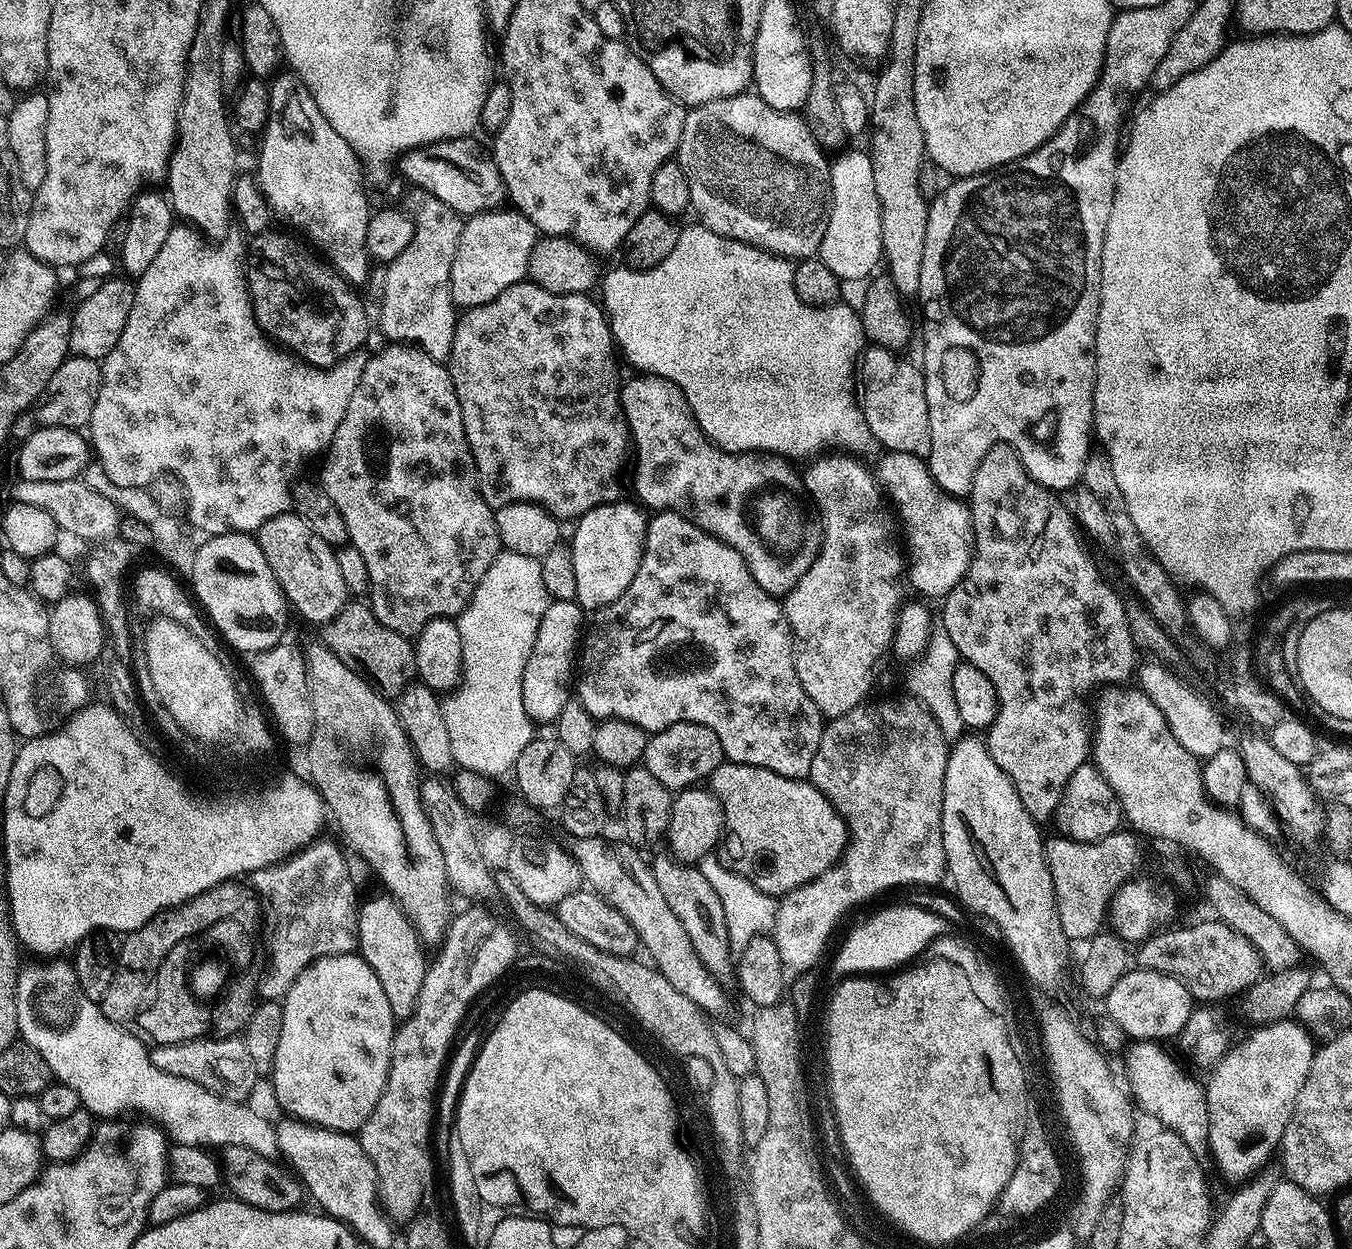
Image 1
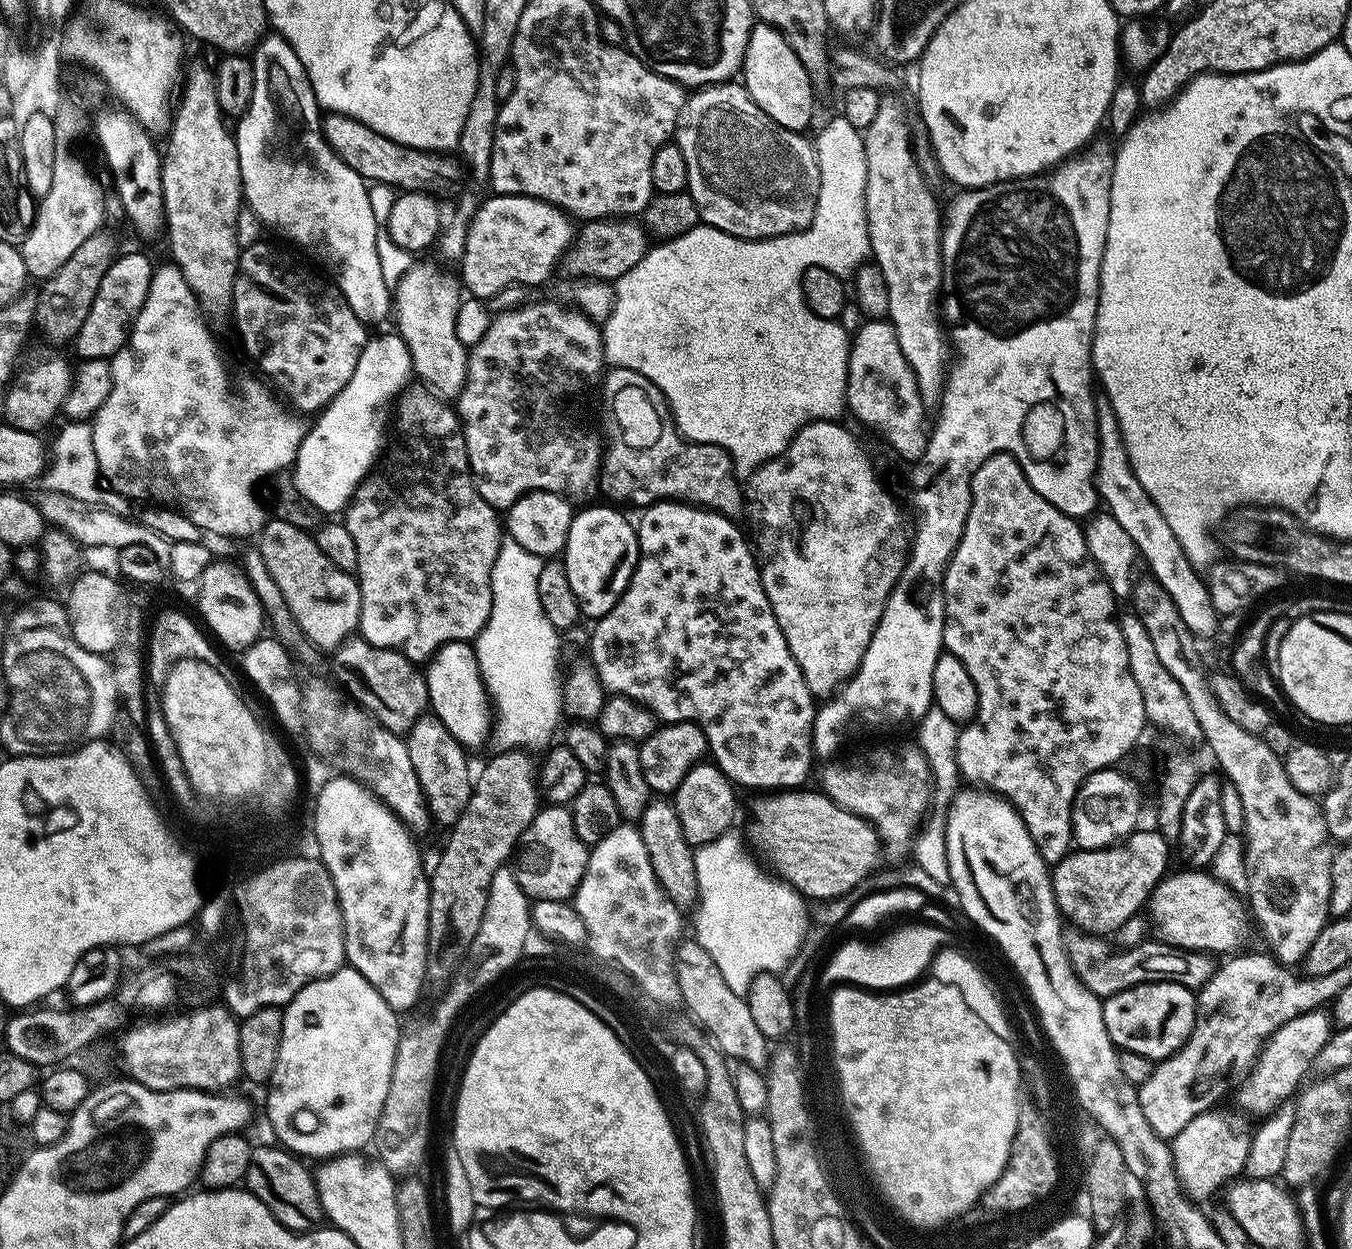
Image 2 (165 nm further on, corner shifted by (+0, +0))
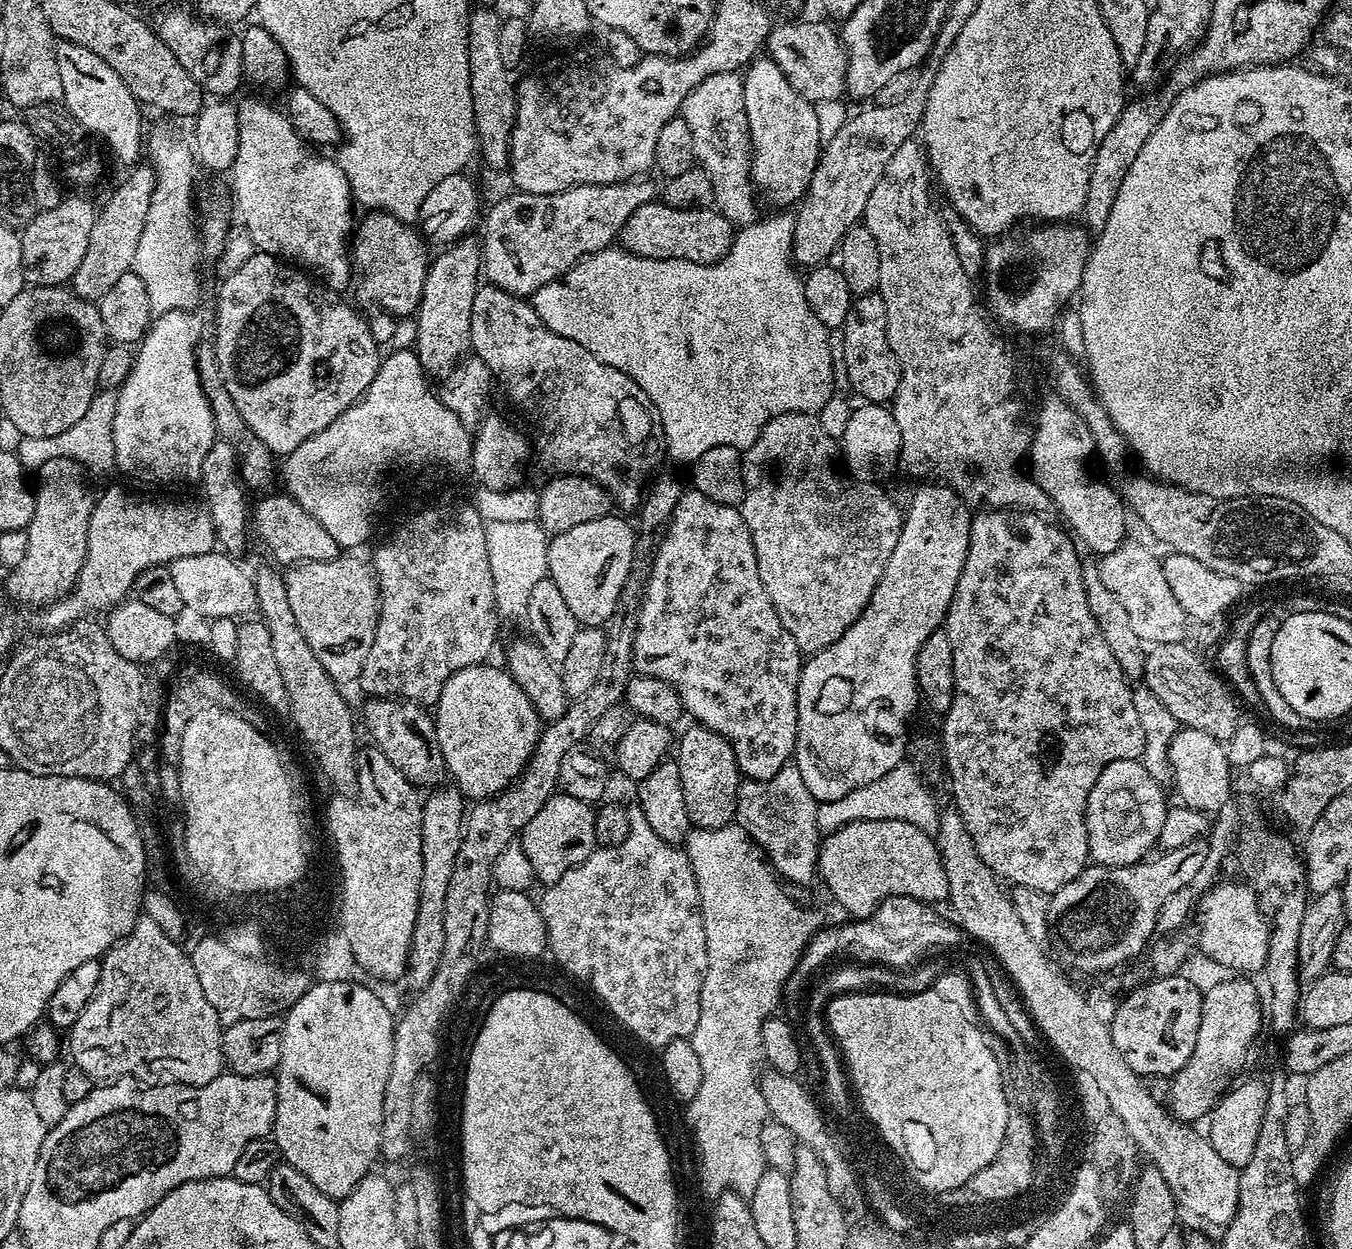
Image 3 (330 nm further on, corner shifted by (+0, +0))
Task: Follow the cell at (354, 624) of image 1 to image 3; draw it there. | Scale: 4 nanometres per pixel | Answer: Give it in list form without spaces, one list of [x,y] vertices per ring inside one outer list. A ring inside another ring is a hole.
[[[374,696],[365,699],[365,701],[364,724],[368,727],[369,734],[372,735],[371,743],[380,748],[382,754],[386,754],[386,758],[390,758],[390,762],[394,762],[394,766],[398,766],[398,770],[410,783],[417,786],[423,786],[423,784],[439,785],[441,783],[439,780],[445,779],[446,769],[433,713],[427,707],[417,704],[415,700]]]

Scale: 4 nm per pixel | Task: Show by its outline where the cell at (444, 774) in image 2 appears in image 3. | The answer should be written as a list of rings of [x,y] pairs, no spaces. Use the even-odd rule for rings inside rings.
[[[452,786],[444,787],[433,789],[433,793],[422,802],[422,882],[419,883],[419,904],[415,914],[414,934],[411,935],[408,969],[404,975],[405,981],[408,980],[409,986],[416,992],[423,990],[432,980],[443,954],[446,896],[464,827],[466,802],[463,793]]]

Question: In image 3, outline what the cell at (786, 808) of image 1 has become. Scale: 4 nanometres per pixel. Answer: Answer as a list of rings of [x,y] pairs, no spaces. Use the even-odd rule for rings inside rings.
[[[852,820],[846,826],[842,826],[836,832],[827,833],[823,837],[820,846],[820,858],[818,861],[818,876],[824,884],[828,887],[828,892],[849,912],[849,917],[857,920],[862,920],[874,914],[875,908],[879,906],[884,899],[888,899],[894,895],[906,895],[910,898],[921,900],[922,903],[933,906],[939,905],[939,900],[942,902],[948,900],[948,883],[946,882],[946,870],[944,869],[944,862],[941,859],[940,849],[937,841],[933,839],[927,832],[923,832],[918,826],[914,826],[910,822],[898,822],[897,820]]]

